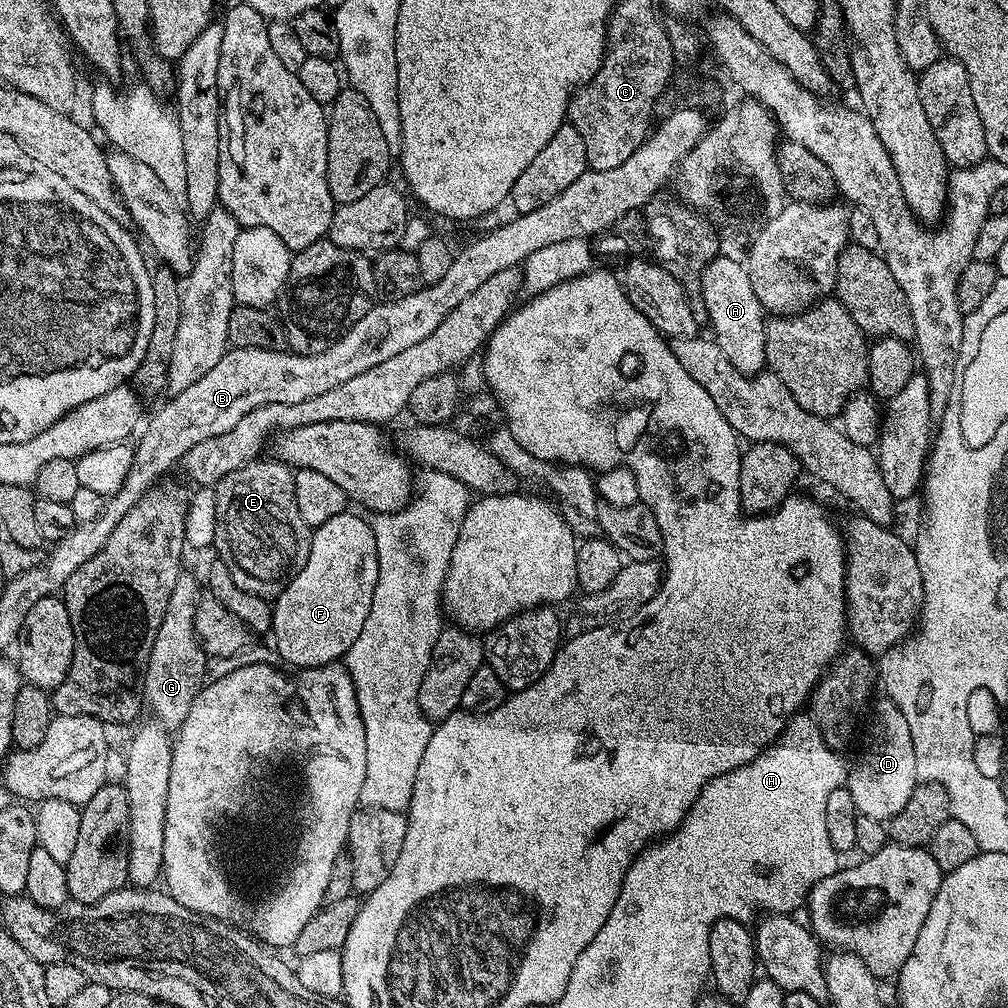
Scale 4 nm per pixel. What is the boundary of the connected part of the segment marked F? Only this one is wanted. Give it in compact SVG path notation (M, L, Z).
M351 510L334 514L322 526L314 529L310 542L310 554L306 566L294 574L290 586L275 597L272 604L271 639L276 639L276 652L285 660L285 665L293 669L317 668L327 664L343 661L348 655L350 646L358 634L362 634L362 625L366 614L370 614L370 602L374 602L374 586L378 582L378 542L374 530L367 519L355 516Z

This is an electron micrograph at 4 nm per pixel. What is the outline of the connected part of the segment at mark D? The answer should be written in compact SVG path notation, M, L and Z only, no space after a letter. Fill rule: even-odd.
M882 696L873 703L874 714L862 750L846 776L859 815L889 821L896 816L919 784L910 726L894 701Z

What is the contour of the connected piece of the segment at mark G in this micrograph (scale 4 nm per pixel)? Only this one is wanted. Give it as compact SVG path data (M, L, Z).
M188 570L181 571L174 591L166 604L165 617L154 638L154 647L150 654L144 675L144 699L148 710L155 715L155 721L170 732L179 731L186 715L190 712L194 698L203 688L207 677L207 659L194 630L194 616L202 595L200 586L194 575Z

